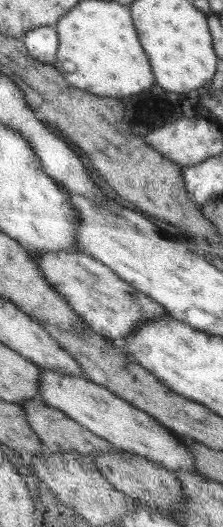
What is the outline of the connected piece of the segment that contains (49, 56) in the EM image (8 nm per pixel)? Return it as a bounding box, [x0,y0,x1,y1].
[21,26,59,64]

